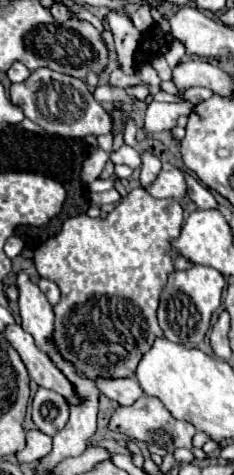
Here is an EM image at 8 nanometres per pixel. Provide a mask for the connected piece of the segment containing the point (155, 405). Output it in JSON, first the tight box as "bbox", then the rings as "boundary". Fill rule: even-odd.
{"bbox":[110,397,196,451],"boundary":[[[140,397],[134,405],[130,407],[118,407],[116,413],[112,415],[112,421],[110,421],[110,429],[112,431],[118,431],[118,433],[124,433],[124,435],[130,435],[132,439],[136,441],[142,441],[146,445],[150,443],[156,443],[160,447],[164,447],[166,451],[174,451],[178,447],[186,447],[186,449],[192,449],[192,437],[196,433],[196,429],[186,423],[186,421],[178,421],[170,415],[170,411],[156,399],[156,397]]]}

